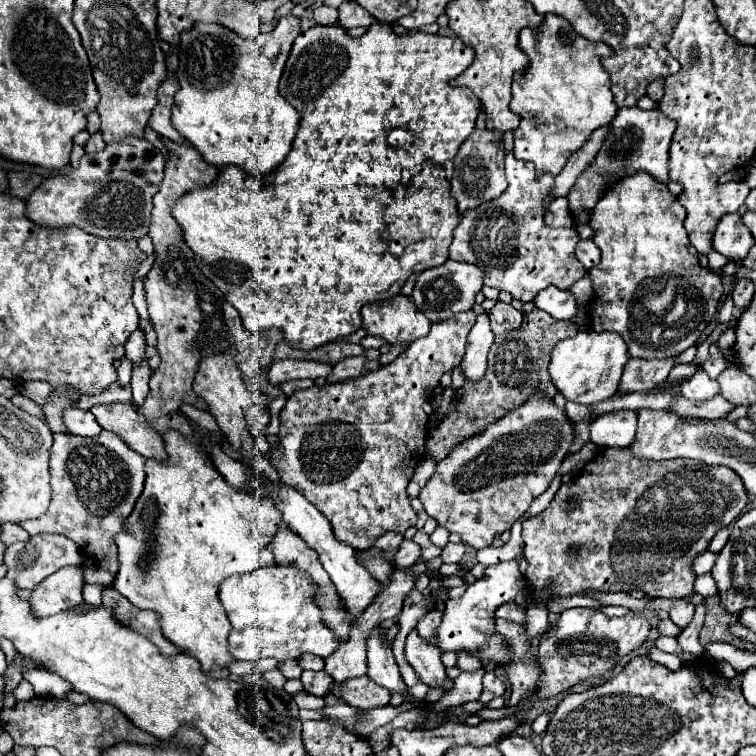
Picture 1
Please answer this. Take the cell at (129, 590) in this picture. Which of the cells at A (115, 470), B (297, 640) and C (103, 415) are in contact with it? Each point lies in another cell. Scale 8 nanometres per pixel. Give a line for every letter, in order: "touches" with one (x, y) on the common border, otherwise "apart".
A: touches (127, 517)
B: touches (224, 608)
C: touches (164, 449)

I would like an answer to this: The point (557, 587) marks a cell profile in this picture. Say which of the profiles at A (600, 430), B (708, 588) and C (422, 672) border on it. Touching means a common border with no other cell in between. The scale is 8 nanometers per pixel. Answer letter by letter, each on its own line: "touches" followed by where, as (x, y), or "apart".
A: touches (615, 447)
B: touches (693, 584)
C: apart

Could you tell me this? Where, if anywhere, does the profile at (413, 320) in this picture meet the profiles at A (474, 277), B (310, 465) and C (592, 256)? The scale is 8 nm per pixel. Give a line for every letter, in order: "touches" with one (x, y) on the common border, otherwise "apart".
A: touches (419, 310)
B: touches (423, 335)
C: apart

